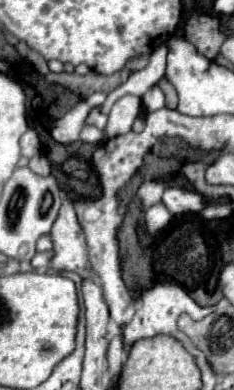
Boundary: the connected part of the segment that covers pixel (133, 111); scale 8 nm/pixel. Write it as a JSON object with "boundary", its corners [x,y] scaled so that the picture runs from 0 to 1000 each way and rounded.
{"boundary":[[[526,246],[509,251],[474,287],[466,287],[466,313],[457,313],[457,349],[466,354],[491,354],[509,344],[543,344],[577,313],[577,303],[594,297],[594,282],[603,282],[603,256],[585,246]]]}

